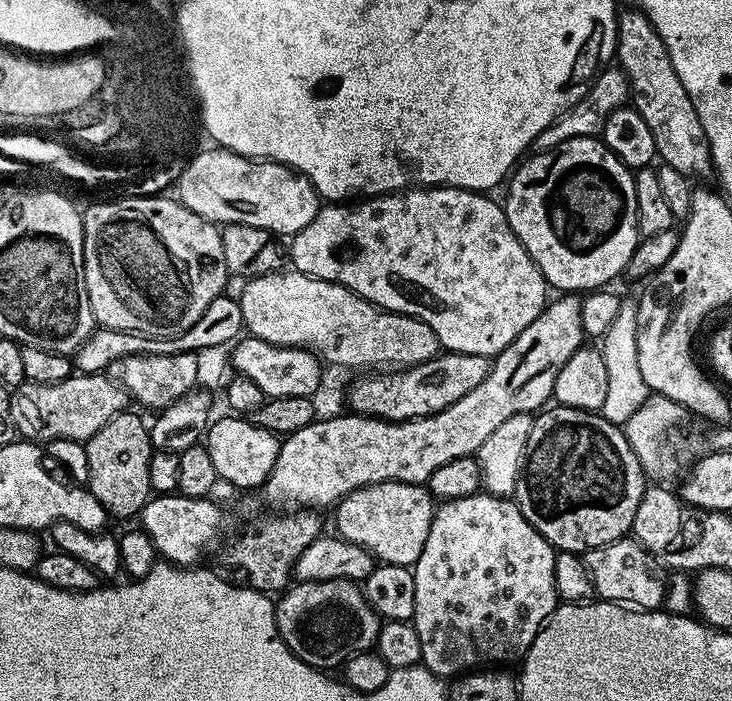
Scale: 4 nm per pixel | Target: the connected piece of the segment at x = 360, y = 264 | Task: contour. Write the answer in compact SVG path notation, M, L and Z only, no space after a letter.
M413 186L407 190L361 199L353 203L356 204L353 208L348 202L332 202L321 207L320 213L312 219L310 226L306 226L291 237L289 244L292 245L287 245L286 251L290 257L291 267L295 271L326 282L341 284L351 292L357 292L363 300L369 300L386 312L401 312L404 316L413 316L426 322L426 326L434 330L441 349L495 358L499 352L506 350L506 346L510 346L510 342L514 342L514 338L518 338L518 334L522 334L522 330L526 330L526 326L530 326L530 322L534 322L534 318L538 318L538 314L542 314L542 310L550 300L550 295L548 296L550 285L544 279L542 270L534 262L534 258L530 258L520 239L512 232L503 207L497 201L495 204L490 197L491 195L482 192L473 192L471 188Z

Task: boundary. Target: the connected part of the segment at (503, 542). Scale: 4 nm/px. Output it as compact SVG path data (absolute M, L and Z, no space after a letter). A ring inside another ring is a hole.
M477 490L470 496L457 496L443 501L444 504L432 513L432 525L430 534L426 538L426 546L422 546L422 554L416 560L412 577L414 578L414 612L411 623L416 626L418 642L422 646L420 655L423 667L429 668L435 676L441 678L455 678L477 666L500 666L503 660L519 661L527 652L528 647L534 642L534 638L540 632L545 620L551 616L558 606L558 593L556 590L556 558L557 549L552 547L530 522L520 513L520 508L512 498L493 496L491 492Z

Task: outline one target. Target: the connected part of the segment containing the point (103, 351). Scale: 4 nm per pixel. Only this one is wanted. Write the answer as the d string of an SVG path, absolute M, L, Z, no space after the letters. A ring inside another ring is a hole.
M225 294L214 298L198 322L177 336L143 336L137 332L114 330L113 328L97 327L86 338L86 342L74 354L74 364L81 373L100 374L108 369L113 362L126 358L130 354L182 354L183 352L198 352L203 347L218 346L222 343L232 344L241 335L244 319L240 309L239 299L230 298Z

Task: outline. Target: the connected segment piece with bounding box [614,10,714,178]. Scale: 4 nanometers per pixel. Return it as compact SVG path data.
M628 10L625 16L623 13L619 17L614 56L628 78L631 107L646 118L646 126L650 126L654 134L659 159L689 178L711 177L714 172L712 151L708 149L698 114L674 70L668 47L643 12Z

